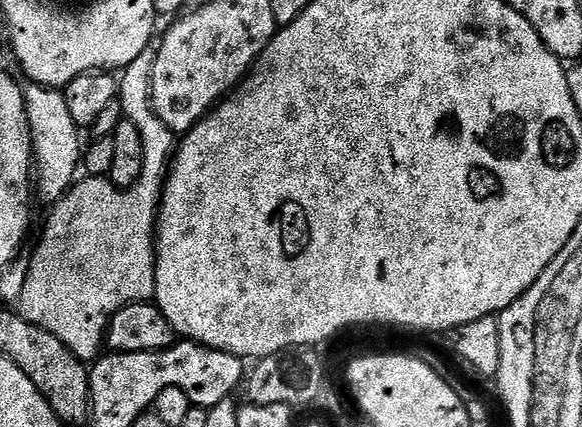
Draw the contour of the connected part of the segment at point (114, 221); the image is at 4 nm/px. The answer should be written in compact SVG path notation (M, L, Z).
M151 44L131 64L119 74L119 107L121 114L131 124L141 128L143 140L143 172L133 186L114 186L105 176L85 176L74 181L68 192L52 203L45 231L37 242L29 258L27 280L19 299L19 313L31 324L39 324L51 336L63 340L75 356L86 364L92 364L102 357L106 345L105 334L109 322L130 302L148 302L155 295L155 264L157 247L155 231L157 228L157 208L161 205L161 192L165 189L165 175L169 172L171 159L175 153L175 135L172 130L155 116L149 99L151 72L155 68L157 46Z

